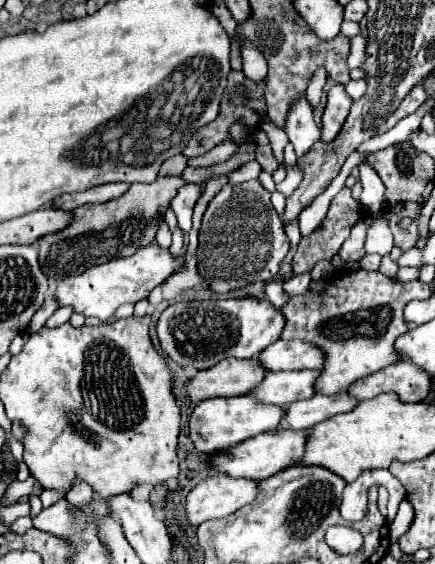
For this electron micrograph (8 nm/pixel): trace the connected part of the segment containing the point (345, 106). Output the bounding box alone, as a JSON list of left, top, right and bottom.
[322,84,352,142]

